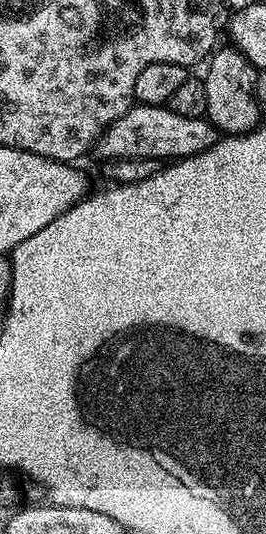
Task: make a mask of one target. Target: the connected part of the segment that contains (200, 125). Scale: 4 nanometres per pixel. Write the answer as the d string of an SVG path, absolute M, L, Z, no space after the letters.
M135 104L130 107L130 111L124 116L120 116L120 120L116 120L98 137L96 143L96 154L102 160L114 158L134 158L148 157L158 158L161 160L177 160L179 158L191 158L193 154L199 154L207 150L216 140L216 131L214 125L205 117L189 118L188 116L180 116L176 112L172 112L169 105L164 106L143 106Z

